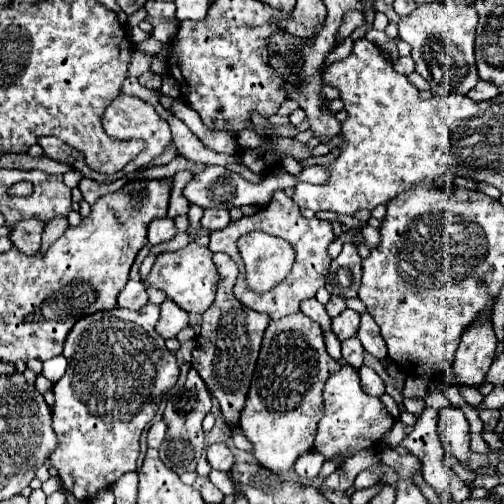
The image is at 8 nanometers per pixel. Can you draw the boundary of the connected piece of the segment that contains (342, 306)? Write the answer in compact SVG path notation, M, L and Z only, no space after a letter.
M332 296L330 302L326 304L326 312L328 312L330 318L336 318L336 316L338 316L340 312L344 312L344 310L346 310L346 300L340 298L340 296Z

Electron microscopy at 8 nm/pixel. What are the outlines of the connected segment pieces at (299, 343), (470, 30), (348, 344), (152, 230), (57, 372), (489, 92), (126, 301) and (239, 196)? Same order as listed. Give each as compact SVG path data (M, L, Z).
M302 312L270 322L270 326L264 332L262 350L260 350L258 364L248 390L248 398L240 416L240 430L254 444L252 454L258 458L258 462L264 468L276 474L288 474L288 470L294 466L298 456L314 448L316 428L324 412L322 388L332 374L340 372L340 368L342 368L340 362L332 360L326 352L322 328L314 320L308 320L308 316L304 316Z
M454 2L420 4L412 14L400 18L400 40L412 46L412 58L416 72L430 84L434 96L466 94L476 82L478 72L474 64L474 38L476 38L478 14L474 6L462 6Z
M356 336L348 338L346 342L342 342L342 358L354 368L362 366L362 362L364 362L364 348L362 348L362 344L360 344L360 340Z
M170 218L152 220L148 226L148 242L152 246L166 242L166 240L172 240L174 236L176 236L176 226L174 226L174 220L170 220Z
M56 356L48 362L44 362L44 370L42 374L50 380L50 382L58 382L66 372L66 358L64 356Z
M478 82L466 96L468 98L472 98L474 102L482 102L482 100L490 100L490 98L494 98L498 94L498 88L494 86L494 84L490 84L490 82Z
M128 280L124 290L118 294L118 306L128 308L128 310L140 310L148 304L148 292L144 282Z
M208 166L204 172L200 174L194 174L194 178L186 184L186 188L182 190L182 196L190 202L190 204L196 204L200 208L232 208L232 206L248 206L248 204L266 204L270 200L270 196L276 192L276 190L284 190L288 186L296 186L298 182L310 182L310 184L324 184L326 182L326 170L322 166L308 166L304 168L298 176L292 176L288 174L282 166L278 166L272 174L266 176L264 182L260 184L252 184L248 180L244 180L240 174L234 174L232 170L224 168L224 166Z

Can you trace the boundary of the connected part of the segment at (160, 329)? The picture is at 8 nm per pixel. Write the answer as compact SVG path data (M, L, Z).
M164 300L160 304L160 320L156 324L156 332L164 340L168 340L168 338L176 338L176 334L186 326L188 326L188 312L172 304L172 300Z

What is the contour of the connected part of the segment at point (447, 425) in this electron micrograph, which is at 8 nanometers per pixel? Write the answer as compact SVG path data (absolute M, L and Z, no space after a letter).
M448 406L440 412L438 432L446 452L450 452L458 462L468 464L470 458L470 432L468 422L458 406Z

